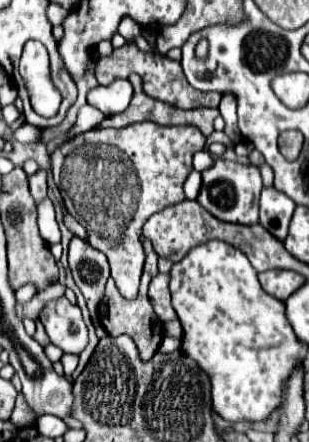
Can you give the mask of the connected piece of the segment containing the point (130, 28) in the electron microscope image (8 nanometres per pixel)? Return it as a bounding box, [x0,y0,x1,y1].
[119,17,141,43]

